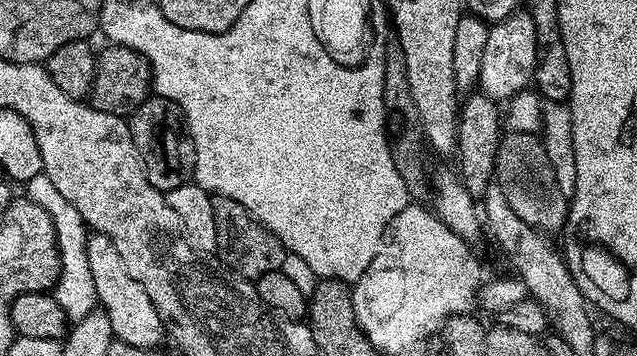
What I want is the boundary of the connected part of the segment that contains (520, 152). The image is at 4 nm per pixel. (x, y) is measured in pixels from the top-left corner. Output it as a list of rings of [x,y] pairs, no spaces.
[[[514,137],[509,141],[503,142],[498,149],[498,166],[496,168],[497,178],[500,180],[502,191],[506,195],[508,205],[512,205],[512,209],[524,221],[528,221],[528,225],[532,225],[540,232],[554,233],[561,232],[566,225],[566,212],[568,210],[568,199],[560,193],[560,189],[554,180],[554,170],[548,161],[548,153],[541,142],[535,141],[530,137]]]

